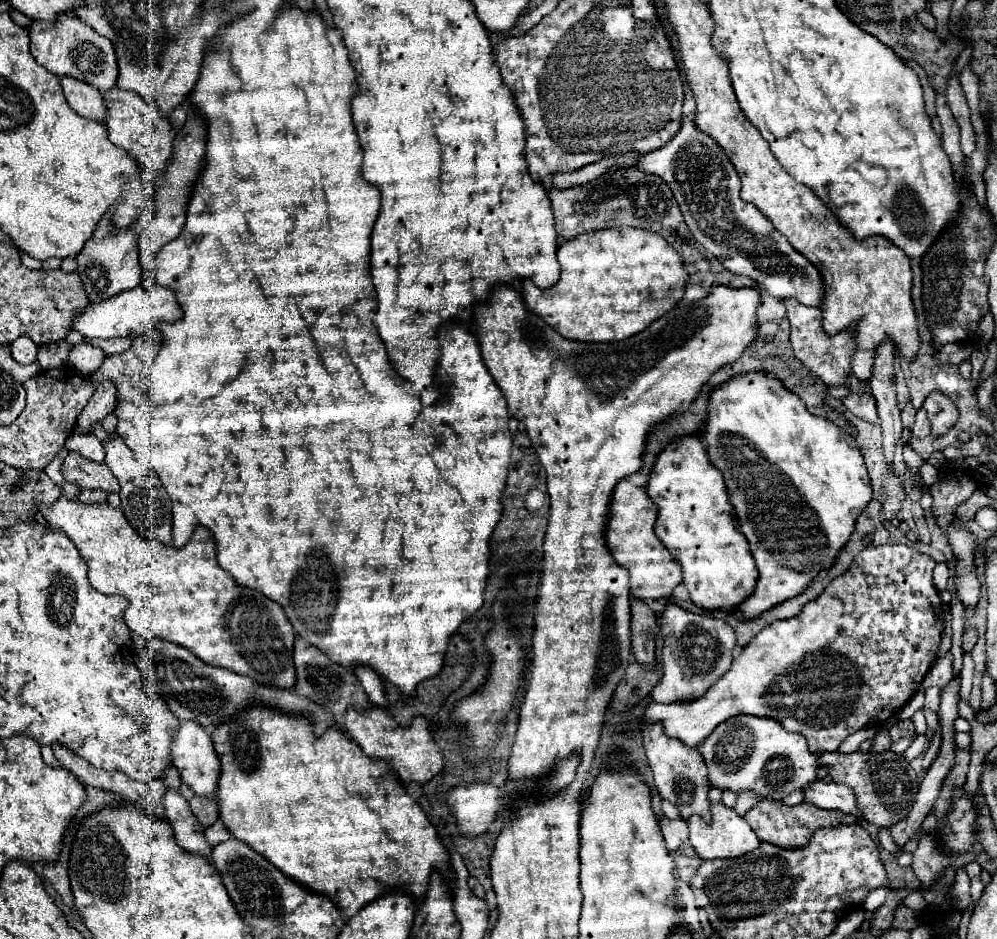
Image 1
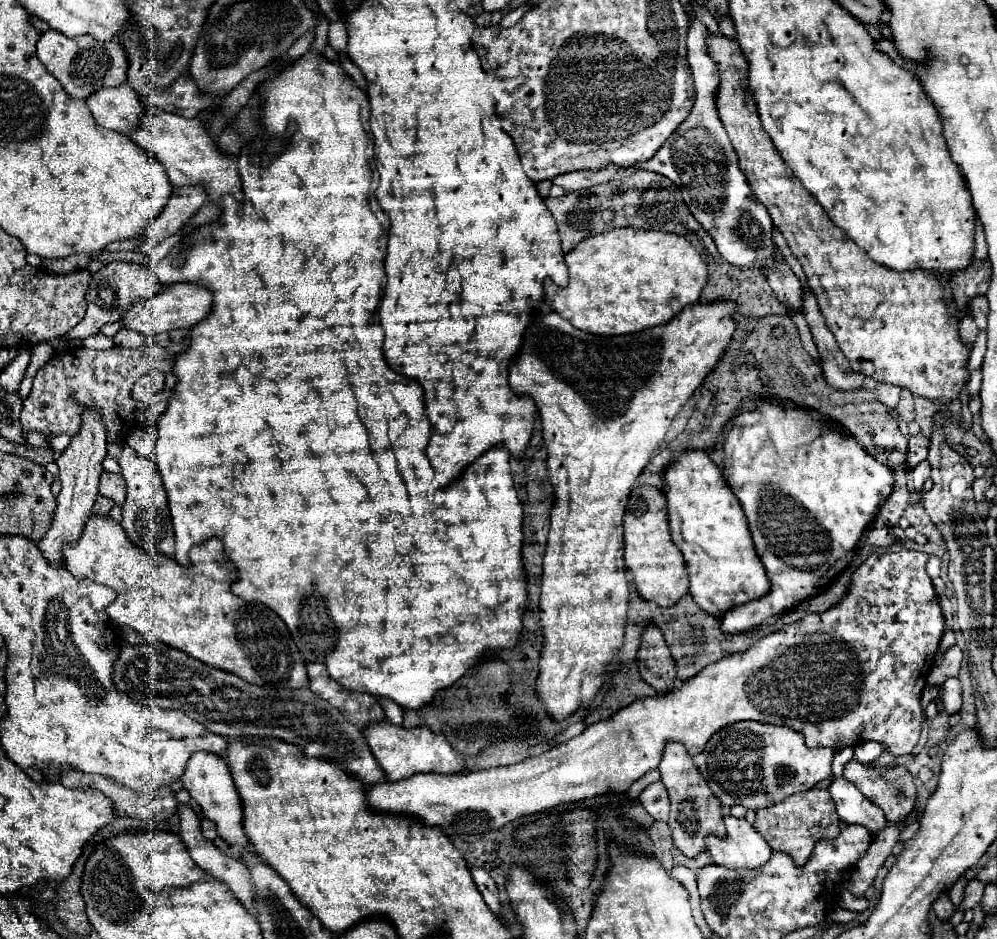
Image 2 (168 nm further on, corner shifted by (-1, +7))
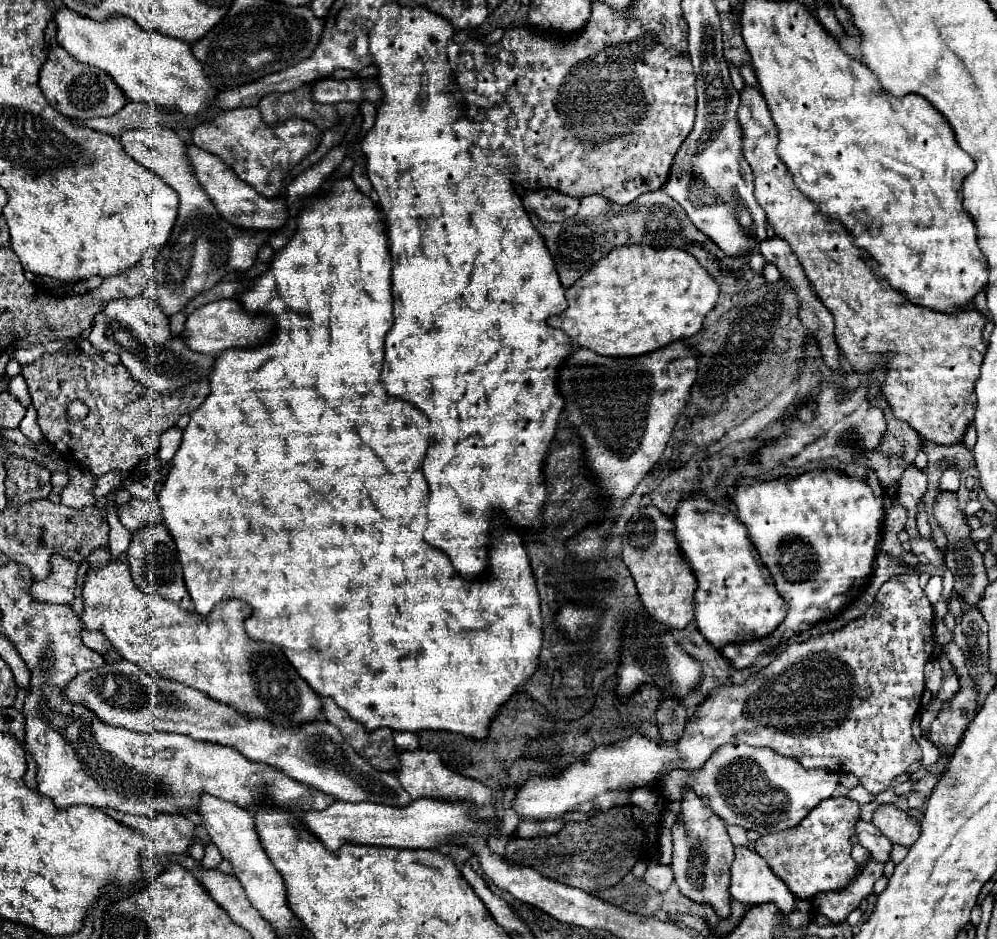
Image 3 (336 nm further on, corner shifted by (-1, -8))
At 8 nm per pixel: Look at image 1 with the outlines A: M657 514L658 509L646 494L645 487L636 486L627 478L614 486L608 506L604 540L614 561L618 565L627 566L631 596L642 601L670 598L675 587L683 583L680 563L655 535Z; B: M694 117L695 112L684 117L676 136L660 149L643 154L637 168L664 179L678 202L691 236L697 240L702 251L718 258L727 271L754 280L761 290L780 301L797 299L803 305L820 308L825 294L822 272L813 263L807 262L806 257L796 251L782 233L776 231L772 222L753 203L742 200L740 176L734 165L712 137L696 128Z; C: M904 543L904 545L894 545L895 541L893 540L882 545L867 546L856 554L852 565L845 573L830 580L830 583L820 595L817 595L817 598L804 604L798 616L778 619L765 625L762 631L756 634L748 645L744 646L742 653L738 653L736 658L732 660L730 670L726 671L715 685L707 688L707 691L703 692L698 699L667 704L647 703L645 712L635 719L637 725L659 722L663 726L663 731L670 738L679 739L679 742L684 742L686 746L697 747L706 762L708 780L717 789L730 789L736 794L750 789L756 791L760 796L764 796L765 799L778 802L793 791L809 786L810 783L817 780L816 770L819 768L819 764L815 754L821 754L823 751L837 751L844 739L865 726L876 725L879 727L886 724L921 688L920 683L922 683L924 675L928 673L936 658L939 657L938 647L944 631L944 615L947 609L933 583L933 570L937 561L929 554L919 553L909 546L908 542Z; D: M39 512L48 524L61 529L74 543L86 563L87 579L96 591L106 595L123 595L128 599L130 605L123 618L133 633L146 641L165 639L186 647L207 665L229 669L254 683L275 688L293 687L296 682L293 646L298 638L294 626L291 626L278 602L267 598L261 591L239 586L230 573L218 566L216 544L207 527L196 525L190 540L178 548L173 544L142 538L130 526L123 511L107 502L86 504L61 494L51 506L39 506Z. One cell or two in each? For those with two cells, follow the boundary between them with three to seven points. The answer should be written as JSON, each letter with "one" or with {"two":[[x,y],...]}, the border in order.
{"A":"one","B":"one","C":{"two":[[696,746],[727,718],[744,713],[775,718],[788,730],[798,732],[814,754]]},"D":"one"}

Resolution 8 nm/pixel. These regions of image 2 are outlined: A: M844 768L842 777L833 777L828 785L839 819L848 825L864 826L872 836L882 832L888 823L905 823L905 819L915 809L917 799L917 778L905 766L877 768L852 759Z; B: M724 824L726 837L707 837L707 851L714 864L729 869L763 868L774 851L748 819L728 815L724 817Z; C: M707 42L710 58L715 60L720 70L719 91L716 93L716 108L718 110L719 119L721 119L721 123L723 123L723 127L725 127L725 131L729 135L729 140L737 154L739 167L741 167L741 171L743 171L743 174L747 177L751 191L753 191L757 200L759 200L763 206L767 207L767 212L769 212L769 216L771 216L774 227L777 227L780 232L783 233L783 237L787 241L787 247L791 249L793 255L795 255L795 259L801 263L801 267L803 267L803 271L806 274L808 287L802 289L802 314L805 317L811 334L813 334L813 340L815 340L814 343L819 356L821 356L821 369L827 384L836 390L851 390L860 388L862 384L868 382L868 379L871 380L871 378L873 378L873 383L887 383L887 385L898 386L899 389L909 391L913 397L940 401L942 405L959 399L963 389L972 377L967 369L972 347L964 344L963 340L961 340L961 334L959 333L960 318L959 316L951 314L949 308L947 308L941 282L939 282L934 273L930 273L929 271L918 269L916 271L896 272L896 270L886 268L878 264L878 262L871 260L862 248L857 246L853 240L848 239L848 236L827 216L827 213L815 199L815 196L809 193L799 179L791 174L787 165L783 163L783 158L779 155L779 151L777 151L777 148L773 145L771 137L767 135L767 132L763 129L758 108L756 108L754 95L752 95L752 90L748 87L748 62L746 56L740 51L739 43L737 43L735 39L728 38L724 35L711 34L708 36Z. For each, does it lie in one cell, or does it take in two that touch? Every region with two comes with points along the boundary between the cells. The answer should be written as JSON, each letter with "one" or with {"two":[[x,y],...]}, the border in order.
{"A":{"two":[[841,777],[848,779],[874,803],[888,822]]},"B":"one","C":{"two":[[809,286],[820,314],[840,351],[849,361],[849,365],[867,379]]}}

